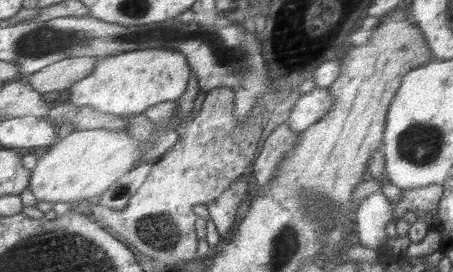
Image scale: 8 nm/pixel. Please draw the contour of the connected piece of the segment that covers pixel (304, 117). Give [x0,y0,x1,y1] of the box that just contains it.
[286,88,333,132]

